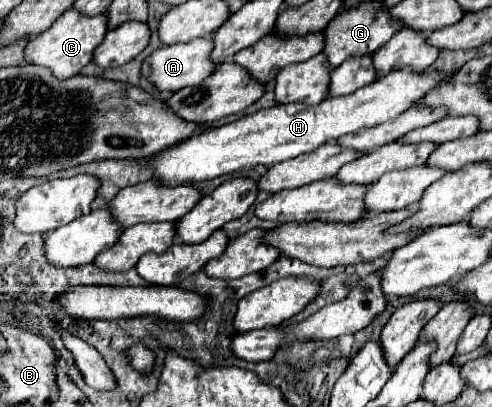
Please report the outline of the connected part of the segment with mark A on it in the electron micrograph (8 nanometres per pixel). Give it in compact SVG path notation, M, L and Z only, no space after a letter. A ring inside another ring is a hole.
M195 38L185 44L173 44L173 46L161 46L155 50L145 62L143 62L143 76L151 80L159 90L181 90L185 86L195 86L211 74L215 68L215 62L211 62L211 50L213 40L211 38Z

